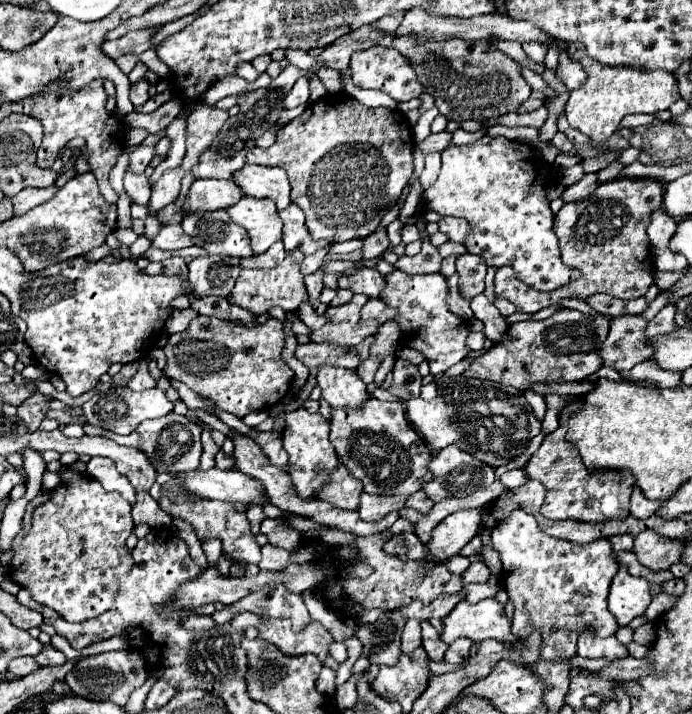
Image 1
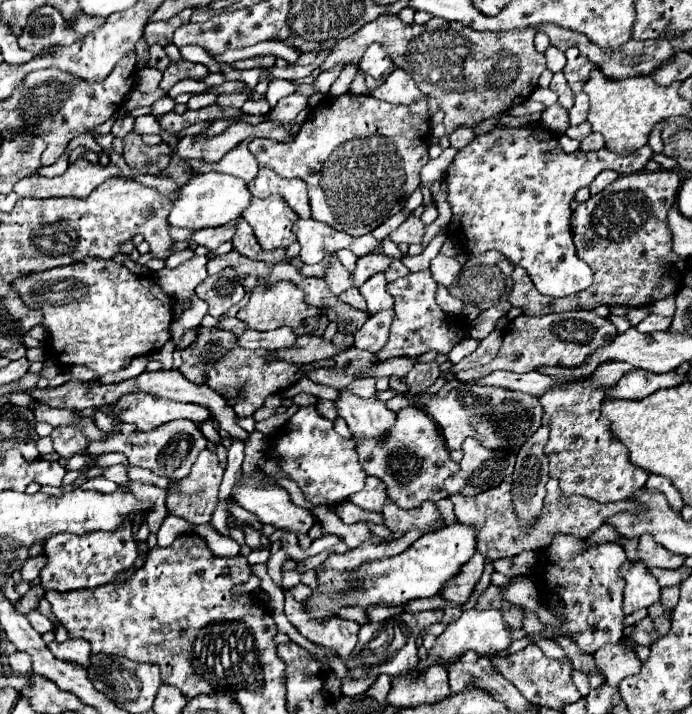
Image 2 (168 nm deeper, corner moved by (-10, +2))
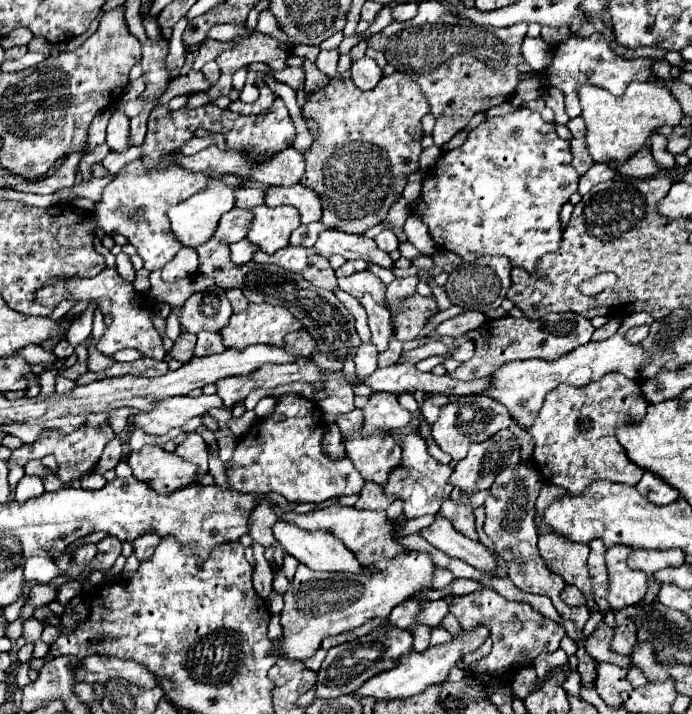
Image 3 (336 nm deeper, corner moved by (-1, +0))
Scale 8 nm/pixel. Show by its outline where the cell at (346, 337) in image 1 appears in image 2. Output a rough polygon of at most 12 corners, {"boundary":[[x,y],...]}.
{"boundary":[[300,336],[292,348],[272,356],[292,364],[332,358],[334,348],[320,336]]}

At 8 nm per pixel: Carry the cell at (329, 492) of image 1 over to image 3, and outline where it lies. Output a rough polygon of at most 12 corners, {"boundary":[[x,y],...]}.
{"boundary":[[365,482],[355,508],[387,510],[393,498],[375,482]]}

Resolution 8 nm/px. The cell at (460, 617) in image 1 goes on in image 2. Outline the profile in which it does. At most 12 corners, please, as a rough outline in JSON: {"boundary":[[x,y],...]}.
{"boundary":[[466,610],[438,636],[412,674],[452,664],[462,652],[490,656],[512,636],[500,610]]}

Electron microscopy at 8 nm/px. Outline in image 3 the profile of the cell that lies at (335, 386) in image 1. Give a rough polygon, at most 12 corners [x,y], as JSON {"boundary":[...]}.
{"boundary":[[385,428],[349,432],[343,444],[361,476],[387,482],[401,446]]}

